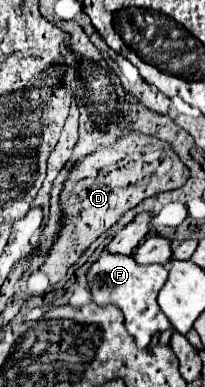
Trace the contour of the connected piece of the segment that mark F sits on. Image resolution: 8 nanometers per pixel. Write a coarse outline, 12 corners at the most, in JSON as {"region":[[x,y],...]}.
{"region":[[103,251],[93,303],[117,305],[141,349],[171,325],[157,305],[165,265]]}

